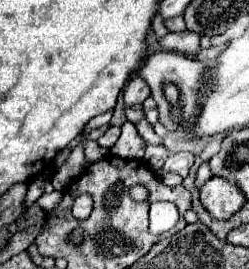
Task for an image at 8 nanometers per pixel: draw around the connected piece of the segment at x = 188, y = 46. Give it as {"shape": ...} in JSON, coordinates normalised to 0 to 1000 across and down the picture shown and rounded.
{"shape":[[[771,115],[675,123],[667,138],[643,145],[643,167],[675,190],[715,190],[755,212],[787,212],[803,197],[803,145],[811,145],[811,130],[787,130]]]}

